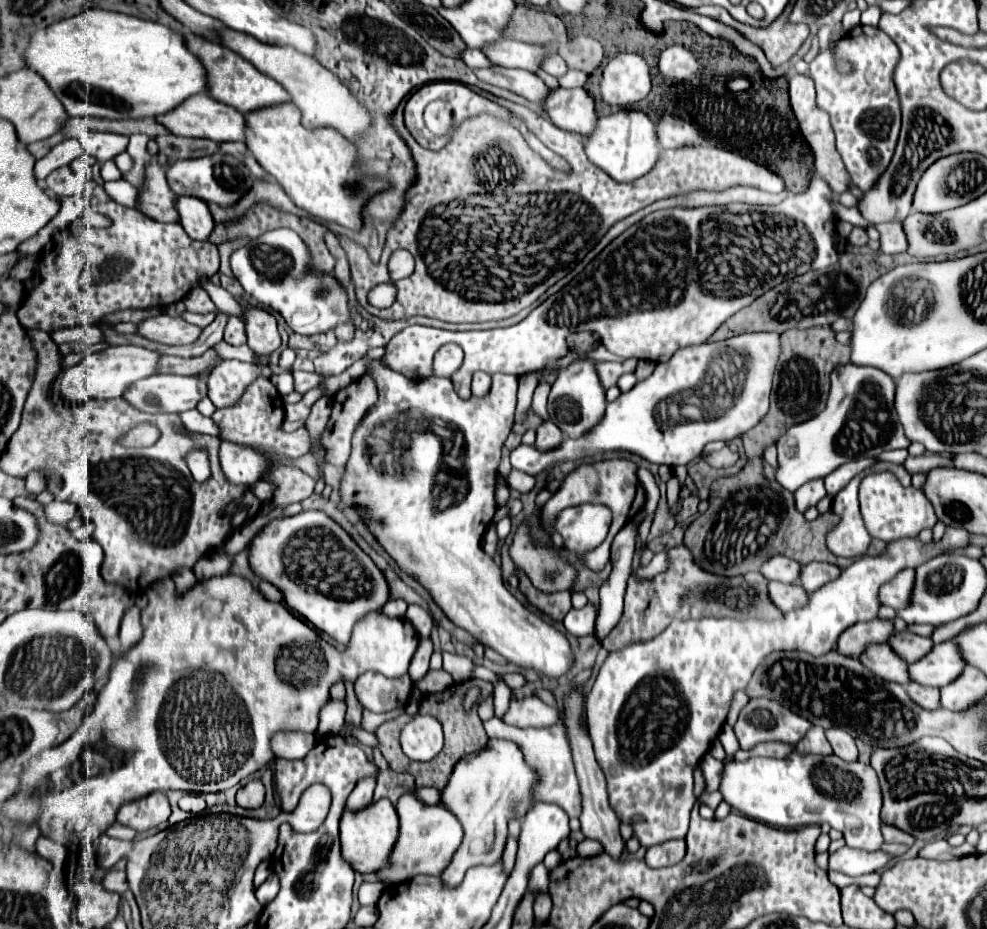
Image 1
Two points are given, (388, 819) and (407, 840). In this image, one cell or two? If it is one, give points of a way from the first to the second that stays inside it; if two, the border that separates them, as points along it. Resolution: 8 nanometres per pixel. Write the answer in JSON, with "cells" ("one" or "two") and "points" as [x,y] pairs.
{"cells":"two","points":[[373,876],[378,869],[386,865],[389,854],[392,852],[394,843],[398,838],[399,821],[395,804]]}

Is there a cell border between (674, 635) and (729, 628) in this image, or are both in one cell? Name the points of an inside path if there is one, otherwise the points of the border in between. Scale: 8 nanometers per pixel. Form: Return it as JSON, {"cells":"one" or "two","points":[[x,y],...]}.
{"cells":"one","points":[[693,645]]}

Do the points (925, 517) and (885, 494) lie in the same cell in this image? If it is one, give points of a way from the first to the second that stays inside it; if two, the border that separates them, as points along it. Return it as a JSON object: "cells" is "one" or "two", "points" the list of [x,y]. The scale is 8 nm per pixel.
{"cells":"one","points":[[889,491]]}

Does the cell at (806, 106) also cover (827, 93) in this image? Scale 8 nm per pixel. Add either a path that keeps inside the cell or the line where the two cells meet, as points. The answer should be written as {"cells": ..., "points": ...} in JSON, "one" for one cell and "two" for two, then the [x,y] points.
{"cells":"two","points":[[809,76],[814,80],[816,88],[816,105],[819,105],[819,108],[829,115],[829,120],[835,133],[837,152]]}

